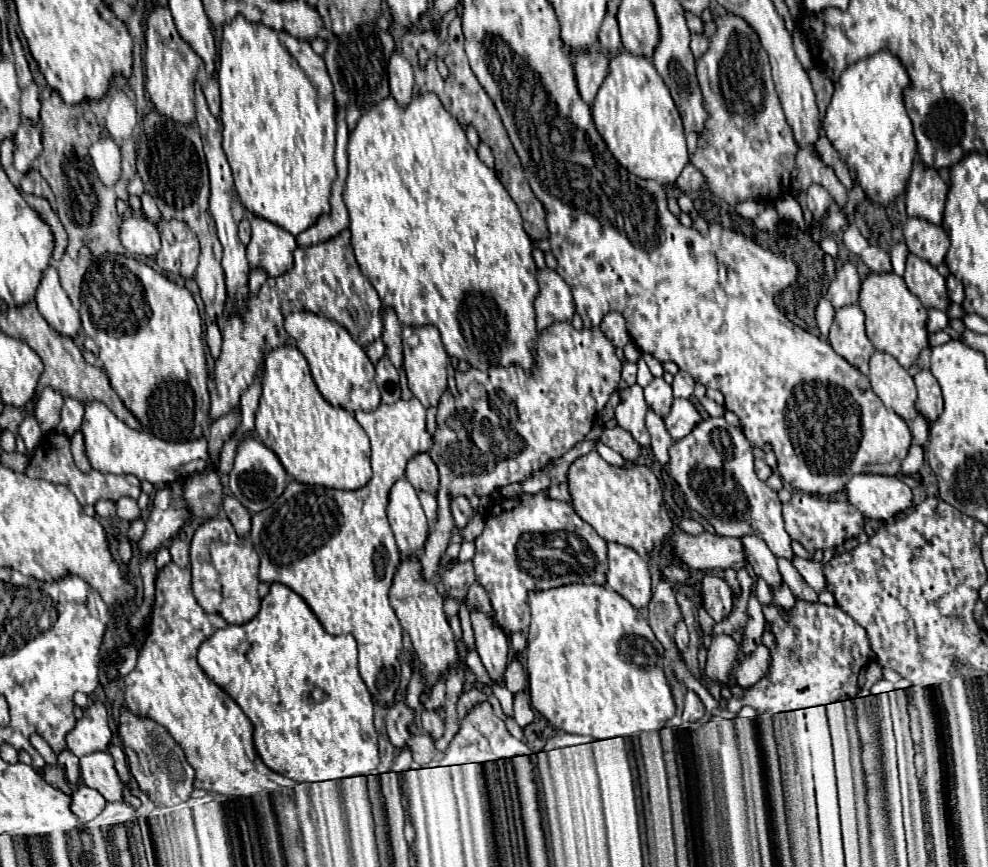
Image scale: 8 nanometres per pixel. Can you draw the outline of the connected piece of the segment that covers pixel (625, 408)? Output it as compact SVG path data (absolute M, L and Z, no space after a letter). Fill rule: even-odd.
M636 383L620 393L620 405L616 407L616 421L622 429L630 431L632 437L644 447L650 445L650 435L646 431L646 411L648 405L644 401L644 389Z

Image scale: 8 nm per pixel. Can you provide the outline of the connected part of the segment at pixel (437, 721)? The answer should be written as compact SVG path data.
M424 709L424 711L422 711L422 727L424 727L424 731L428 731L434 739L442 737L442 733L444 733L444 723L442 723L442 717L440 717L438 711L428 711L428 709Z

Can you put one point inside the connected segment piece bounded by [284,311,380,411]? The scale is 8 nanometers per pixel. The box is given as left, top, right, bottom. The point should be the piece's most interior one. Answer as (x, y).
(344, 375)

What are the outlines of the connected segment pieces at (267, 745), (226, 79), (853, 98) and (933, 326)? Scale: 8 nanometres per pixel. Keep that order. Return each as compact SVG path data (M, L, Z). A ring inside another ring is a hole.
M274 583L270 587L270 593L262 599L262 607L260 607L258 615L252 621L248 621L244 625L228 625L226 629L220 629L210 639L206 639L200 645L200 651L198 651L198 665L248 715L248 719L254 725L254 745L256 745L256 751L258 751L258 755L262 757L262 761L272 771L276 771L276 773L280 773L284 777L290 777L290 779L294 779L298 783L312 783L326 781L326 779L344 779L344 777L352 777L352 775L370 775L378 767L380 755L378 755L378 735L376 735L376 729L374 729L372 695L370 695L366 683L362 681L362 677L358 673L356 639L352 635L330 635L330 633L326 633L326 629L322 627L322 623L318 621L318 617L308 607L308 603L298 593L294 593L290 587L286 587L282 583ZM242 639L250 641L250 645L252 645L246 655L238 655L238 651L236 651L236 647L238 647L238 643Z
M236 15L232 23L224 25L224 35L222 35L222 43L220 43L220 69L218 69L218 83L220 83L220 93L222 93L222 123L224 123L224 151L226 157L230 161L232 173L234 173L234 183L236 183L236 191L240 195L240 201L244 203L244 207L258 215L264 217L276 225L280 225L282 229L286 229L292 235L302 233L304 229L308 229L318 215L322 213L330 213L330 195L332 195L332 183L336 181L336 165L334 165L334 135L336 135L336 123L334 123L334 115L330 115L328 125L324 123L322 117L322 109L318 105L318 87L314 85L314 81L320 77L320 69L312 65L310 59L322 59L318 57L308 41L296 39L292 35L288 35L286 31L274 31L262 23L250 23L246 21L242 15Z
M878 51L840 75L822 121L824 133L840 159L856 171L858 185L876 205L892 203L906 189L916 159L916 139L902 97L908 85L910 79L900 59L890 51Z
M928 309L928 331L936 333L948 327L948 315L938 309Z

